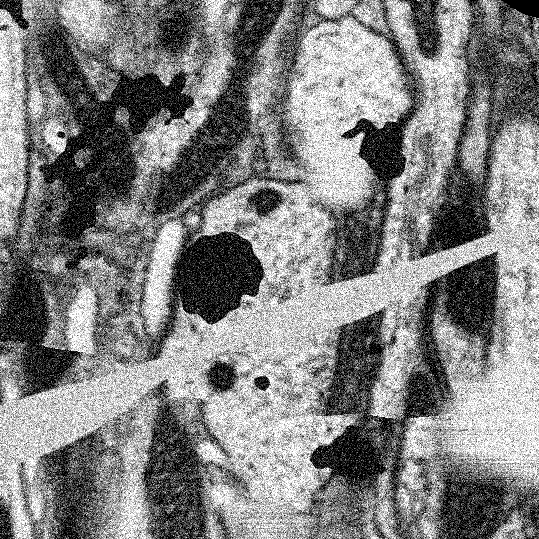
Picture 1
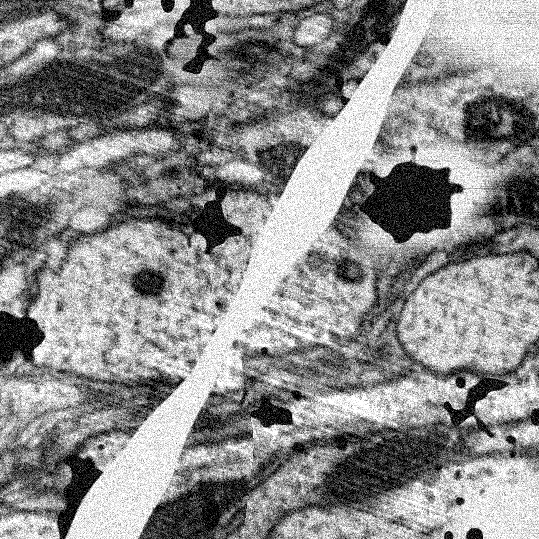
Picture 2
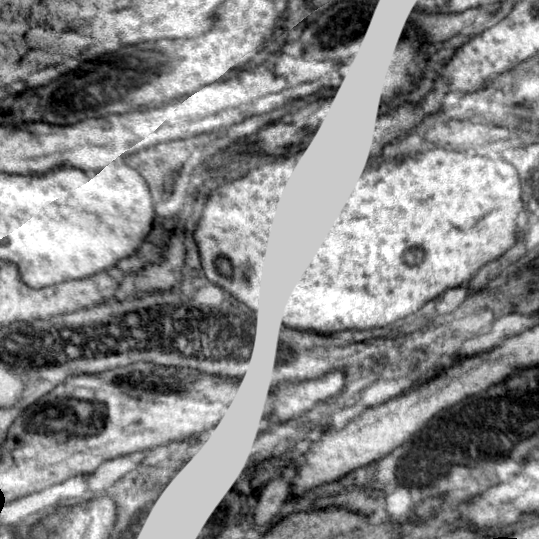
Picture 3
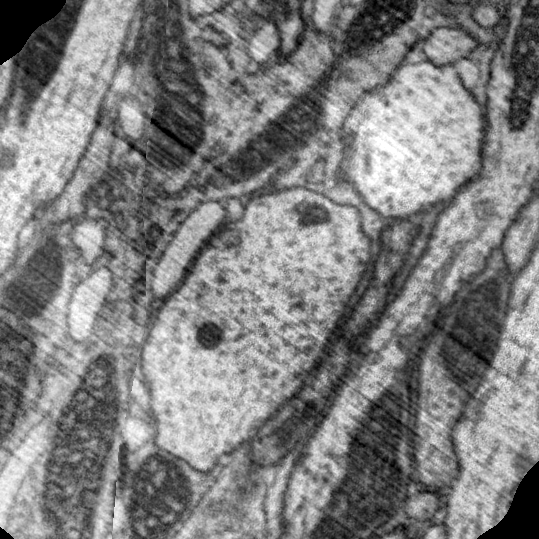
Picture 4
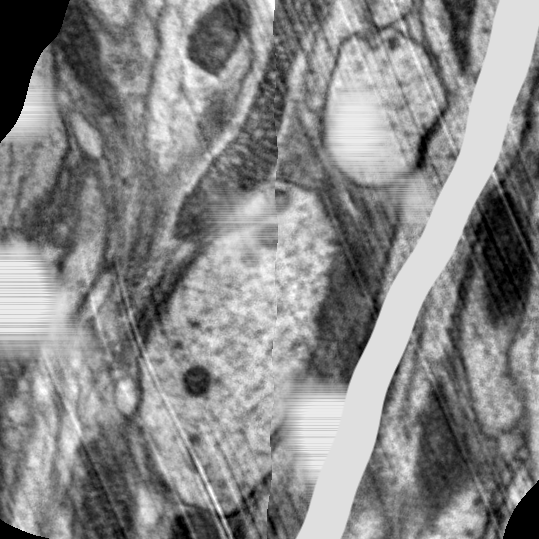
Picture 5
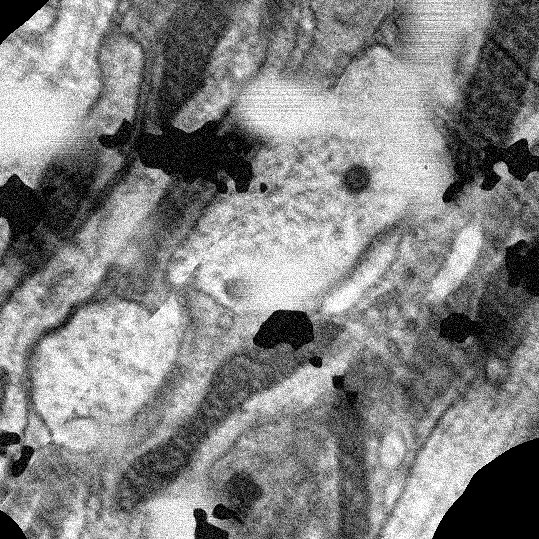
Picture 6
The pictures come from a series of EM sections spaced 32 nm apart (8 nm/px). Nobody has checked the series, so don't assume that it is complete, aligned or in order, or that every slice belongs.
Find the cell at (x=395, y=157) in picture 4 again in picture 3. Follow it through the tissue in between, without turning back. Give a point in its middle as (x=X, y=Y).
(x=55, y=217)

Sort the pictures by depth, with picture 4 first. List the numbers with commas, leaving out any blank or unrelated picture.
4, 1, 6, 2, 5, 3

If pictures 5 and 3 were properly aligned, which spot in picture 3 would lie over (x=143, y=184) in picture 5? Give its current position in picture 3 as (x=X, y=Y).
(x=277, y=425)

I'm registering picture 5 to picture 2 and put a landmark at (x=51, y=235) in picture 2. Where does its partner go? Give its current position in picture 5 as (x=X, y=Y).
(x=128, y=436)

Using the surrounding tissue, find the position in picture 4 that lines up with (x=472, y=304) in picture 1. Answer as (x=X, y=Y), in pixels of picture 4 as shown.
(x=468, y=355)

